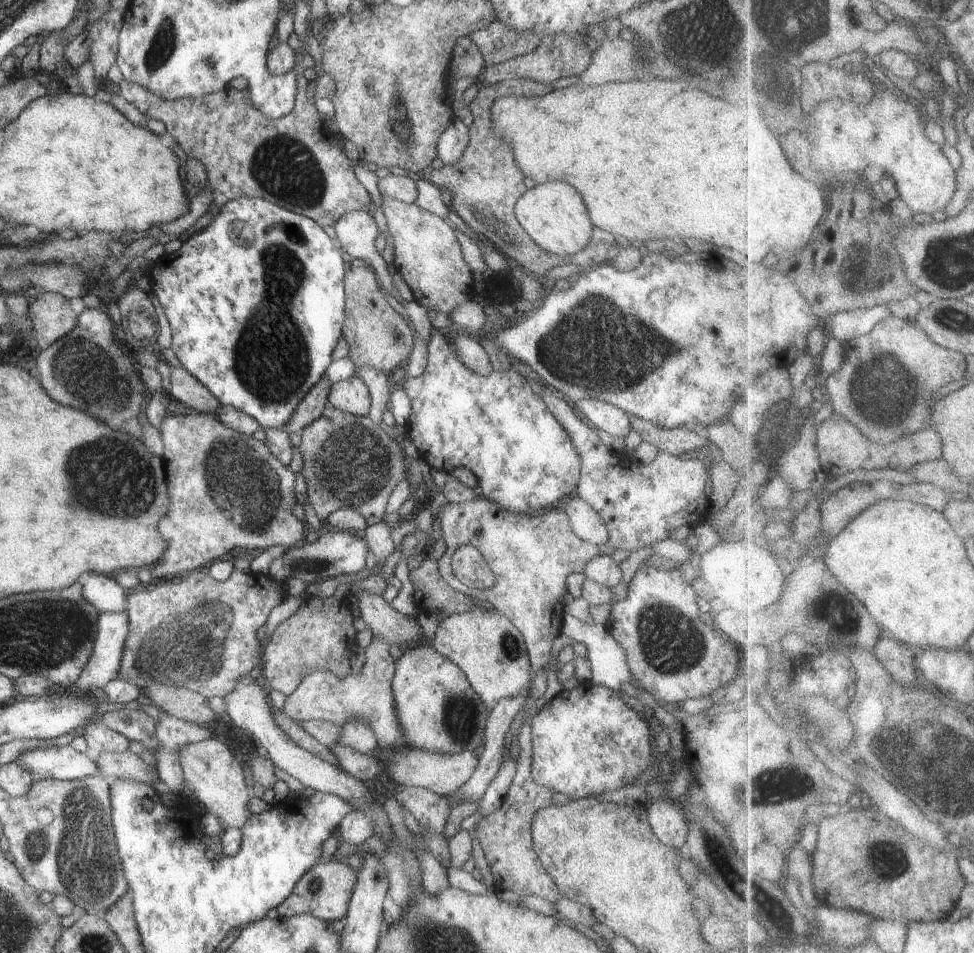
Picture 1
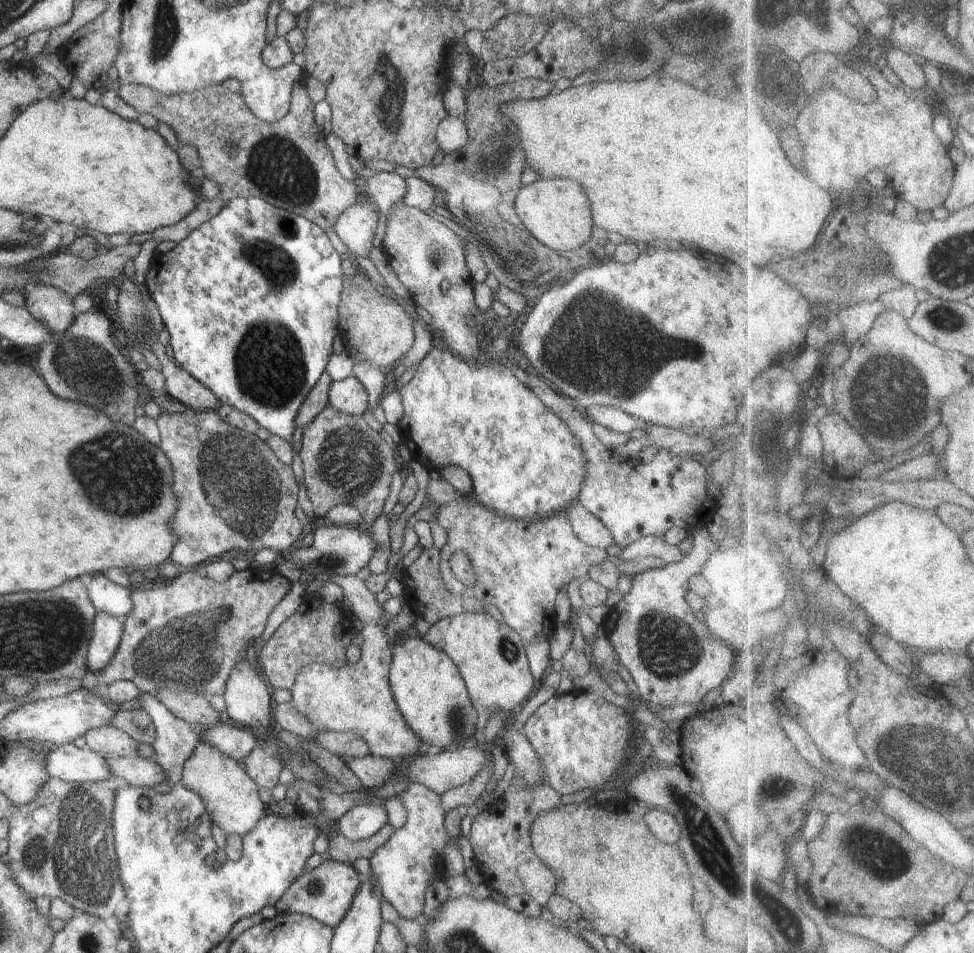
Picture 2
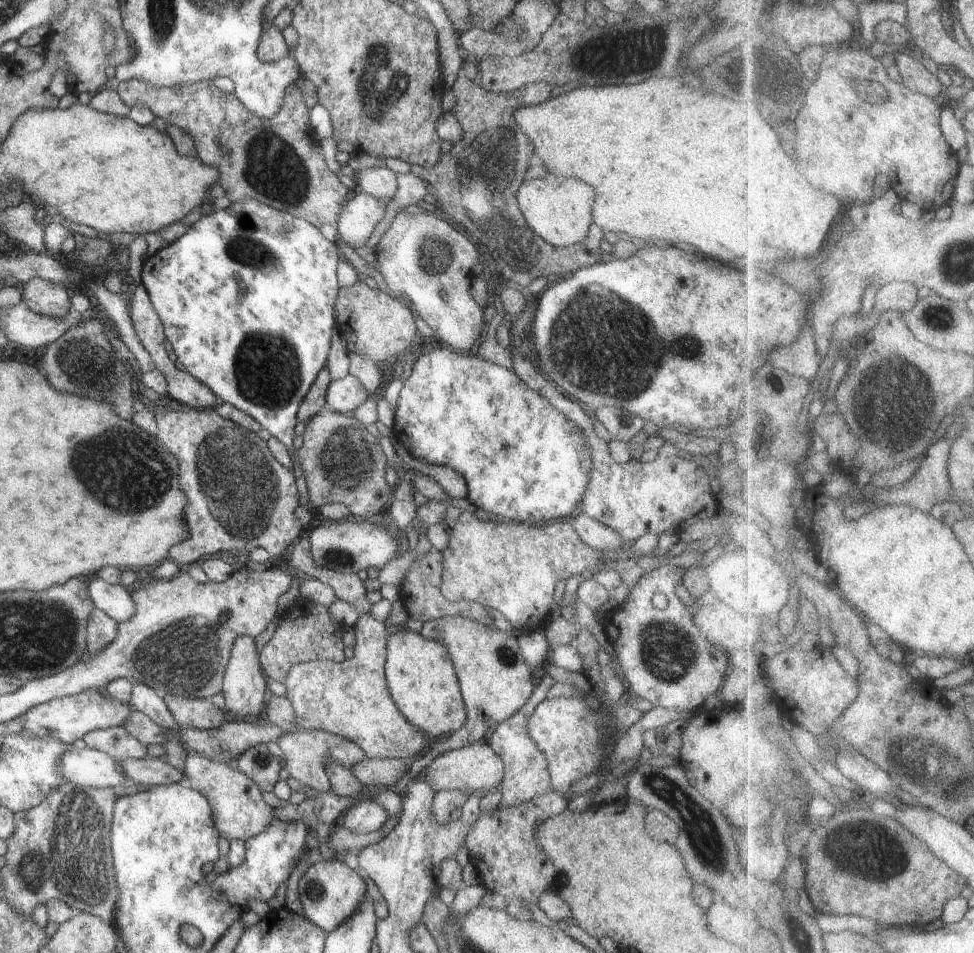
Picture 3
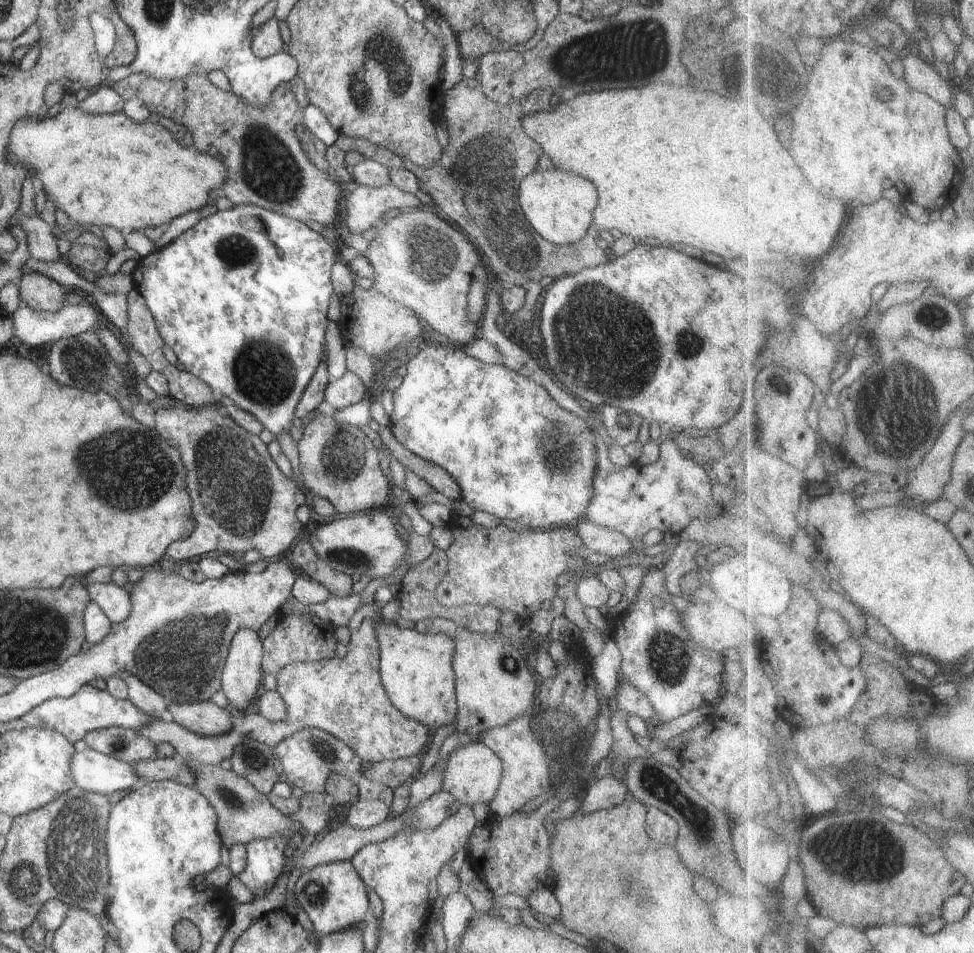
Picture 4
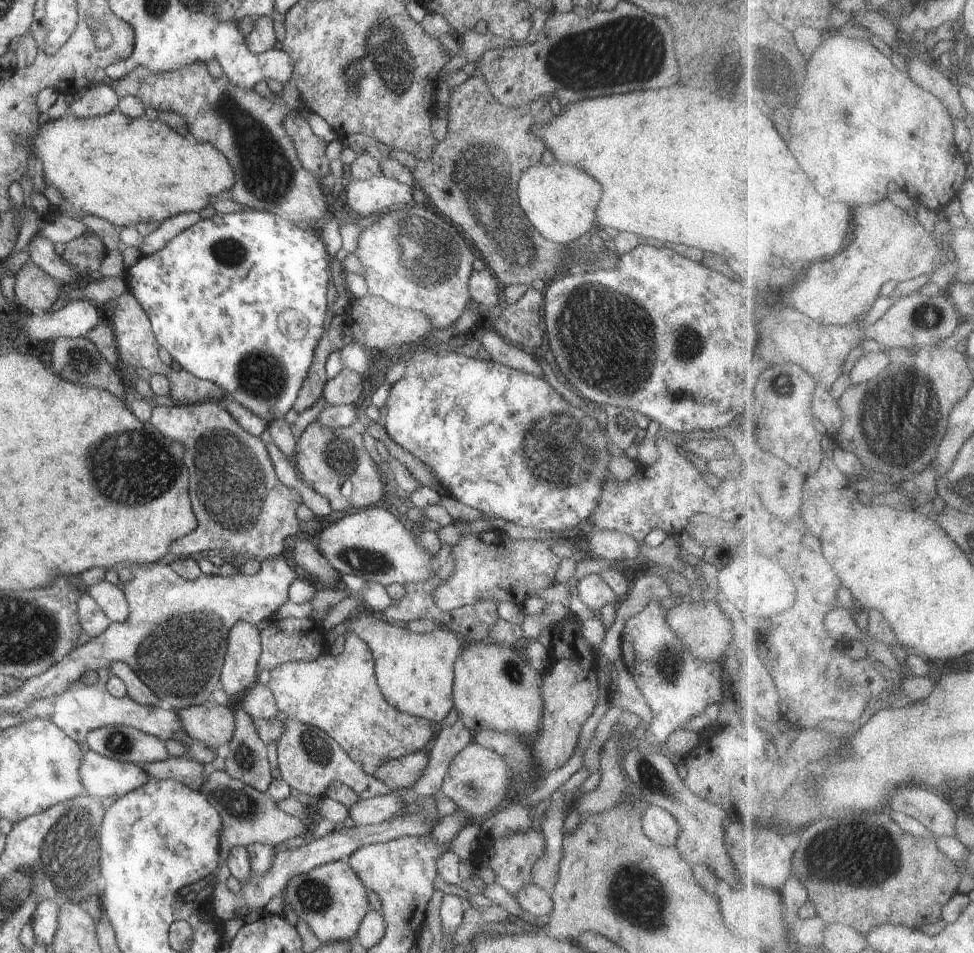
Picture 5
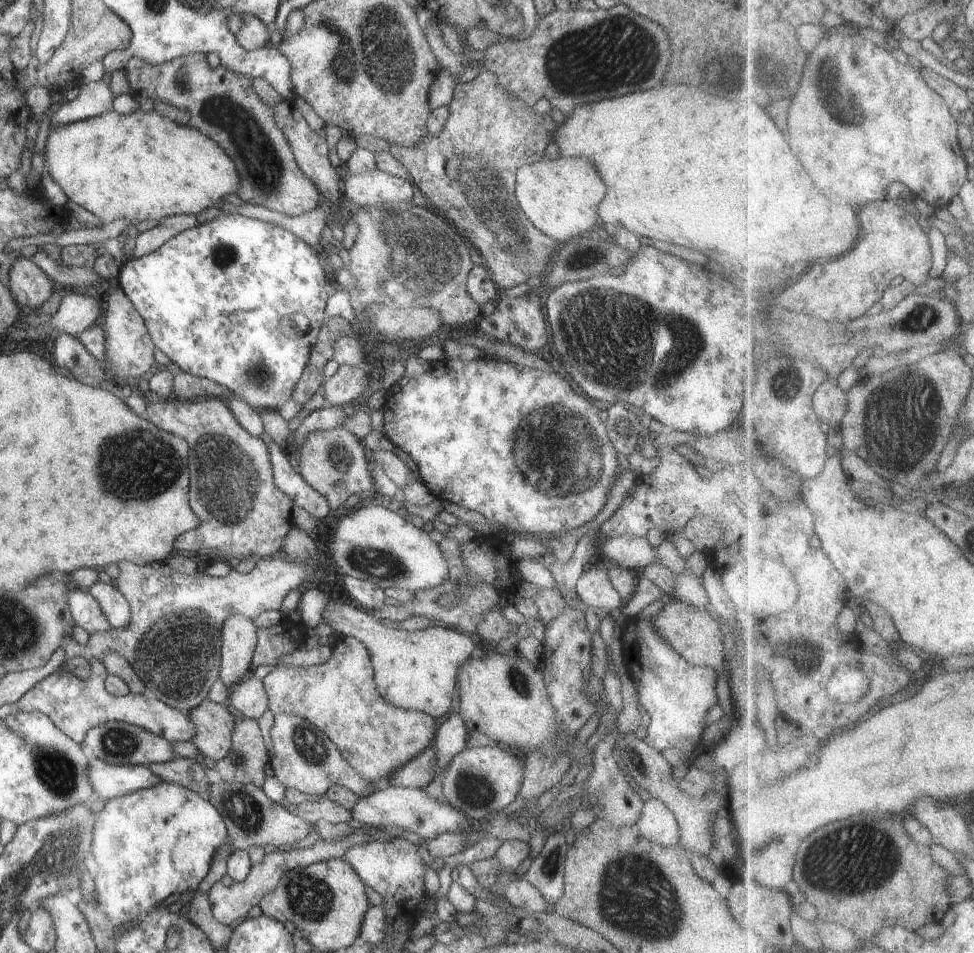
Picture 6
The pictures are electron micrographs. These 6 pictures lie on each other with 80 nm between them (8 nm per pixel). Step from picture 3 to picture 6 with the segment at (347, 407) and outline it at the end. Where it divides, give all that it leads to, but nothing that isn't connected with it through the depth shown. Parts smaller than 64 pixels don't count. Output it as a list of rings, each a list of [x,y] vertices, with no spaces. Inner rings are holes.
[[[340,365],[330,378],[323,381],[322,395],[327,406],[346,407],[368,390],[370,382],[371,377],[363,368]]]

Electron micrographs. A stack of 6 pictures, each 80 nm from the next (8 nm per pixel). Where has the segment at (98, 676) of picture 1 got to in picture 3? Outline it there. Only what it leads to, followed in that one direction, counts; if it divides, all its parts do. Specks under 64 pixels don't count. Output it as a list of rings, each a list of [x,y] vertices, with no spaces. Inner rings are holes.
[[[95,607],[87,626],[87,649],[92,657],[103,651],[116,638],[117,626],[118,622]]]

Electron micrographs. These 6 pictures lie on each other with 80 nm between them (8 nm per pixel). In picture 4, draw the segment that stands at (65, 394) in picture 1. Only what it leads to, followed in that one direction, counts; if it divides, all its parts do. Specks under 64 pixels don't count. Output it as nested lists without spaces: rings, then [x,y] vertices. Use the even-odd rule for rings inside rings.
[[[93,329],[79,335],[53,341],[49,346],[50,354],[48,354],[50,376],[62,386],[80,388],[80,390],[88,390],[88,392],[104,391],[118,400],[118,404],[128,415],[133,406],[130,404],[130,392],[128,392],[128,384],[126,384],[122,366],[119,366],[108,354],[105,344],[102,344],[96,331],[97,329]]]

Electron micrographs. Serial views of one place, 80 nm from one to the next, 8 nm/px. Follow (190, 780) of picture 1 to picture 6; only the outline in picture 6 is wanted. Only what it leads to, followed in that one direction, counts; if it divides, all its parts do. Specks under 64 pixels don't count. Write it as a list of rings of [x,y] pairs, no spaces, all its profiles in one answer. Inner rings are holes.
[[[222,780],[218,783],[209,784],[208,800],[222,816],[227,828],[225,843],[216,849],[216,858],[238,849],[249,849],[250,846],[263,846],[269,849],[271,846],[278,848],[284,844],[294,844],[304,840],[312,830],[310,823],[292,814],[281,803],[275,803],[270,799],[262,788],[256,785],[227,783]]]

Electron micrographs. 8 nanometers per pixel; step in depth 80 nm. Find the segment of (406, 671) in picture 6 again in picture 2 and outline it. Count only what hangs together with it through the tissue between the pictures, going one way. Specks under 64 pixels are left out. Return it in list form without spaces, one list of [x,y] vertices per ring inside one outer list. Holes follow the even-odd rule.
[[[397,636],[392,647],[393,659],[389,670],[389,683],[393,699],[402,713],[406,724],[421,742],[441,750],[464,747],[465,741],[475,734],[479,714],[473,705],[470,693],[454,661],[441,650],[428,644],[422,636]]]

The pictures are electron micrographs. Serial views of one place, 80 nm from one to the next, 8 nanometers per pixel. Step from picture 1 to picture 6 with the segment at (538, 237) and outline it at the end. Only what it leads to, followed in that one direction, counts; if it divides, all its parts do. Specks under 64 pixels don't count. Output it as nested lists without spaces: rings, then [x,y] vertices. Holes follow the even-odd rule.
[[[582,158],[542,160],[518,168],[515,195],[526,218],[559,245],[586,233],[598,220],[597,206],[606,194],[604,182],[594,163]]]

